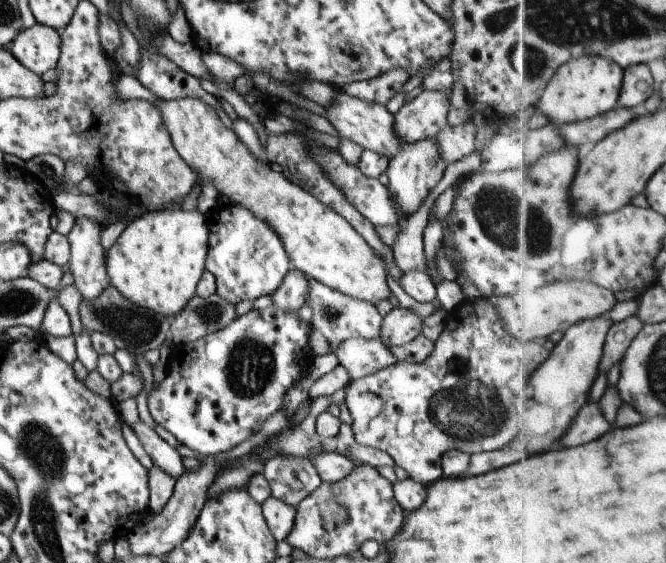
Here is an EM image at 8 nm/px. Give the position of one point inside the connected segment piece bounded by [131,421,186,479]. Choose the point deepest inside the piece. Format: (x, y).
(167, 458)

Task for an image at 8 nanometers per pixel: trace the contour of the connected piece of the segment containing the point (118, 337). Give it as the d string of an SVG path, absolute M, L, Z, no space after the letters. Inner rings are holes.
M112 285L100 292L92 302L82 298L79 315L83 328L90 330L91 333L108 334L114 340L117 349L128 350L134 356L146 354L148 350L154 348L159 349L164 340L170 337L171 319L160 316L156 312L150 312L148 308L142 308L138 304L132 304Z

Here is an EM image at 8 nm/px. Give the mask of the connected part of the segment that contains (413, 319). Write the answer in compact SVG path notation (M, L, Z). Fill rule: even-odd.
M393 308L383 318L380 328L380 341L389 349L404 346L422 333L423 320L412 310Z

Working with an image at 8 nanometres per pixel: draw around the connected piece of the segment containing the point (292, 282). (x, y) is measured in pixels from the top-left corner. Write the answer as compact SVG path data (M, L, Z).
M291 268L282 284L273 292L274 308L282 312L296 312L306 303L310 290L308 275L298 269Z

